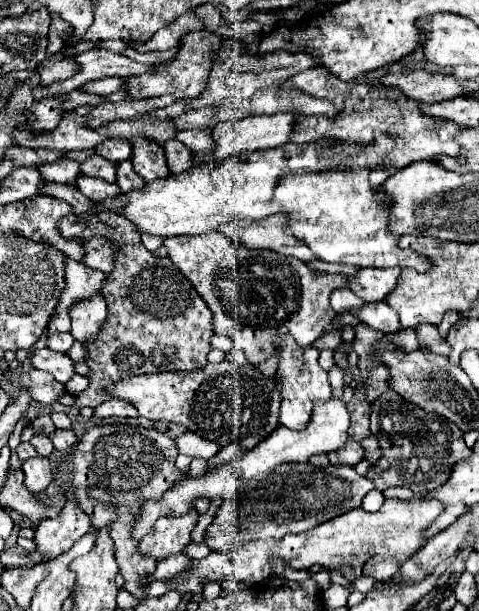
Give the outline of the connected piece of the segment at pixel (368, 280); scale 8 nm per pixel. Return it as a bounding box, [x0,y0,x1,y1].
[349,268,401,302]

